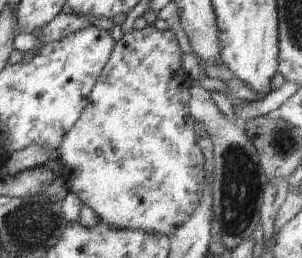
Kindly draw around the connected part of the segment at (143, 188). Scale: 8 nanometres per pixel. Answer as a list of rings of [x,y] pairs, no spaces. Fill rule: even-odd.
[[[148,25],[142,30],[132,29],[123,34],[122,38],[115,42],[109,61],[102,69],[100,78],[89,94],[87,105],[80,113],[76,124],[64,135],[57,150],[58,158],[62,159],[61,172],[65,178],[68,192],[76,194],[80,202],[96,212],[101,222],[109,224],[113,229],[143,230],[163,234],[170,238],[176,229],[192,216],[199,205],[201,194],[205,189],[207,172],[204,169],[204,155],[196,141],[196,134],[194,134],[195,120],[189,111],[190,89],[194,82],[182,66],[182,53],[176,35],[170,30],[159,31],[153,25]]]

